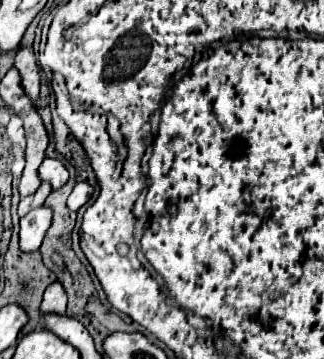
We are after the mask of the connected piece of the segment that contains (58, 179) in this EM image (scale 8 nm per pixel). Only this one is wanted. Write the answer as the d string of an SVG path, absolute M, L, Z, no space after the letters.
M44 158L44 162L38 168L38 176L44 182L50 182L52 190L58 190L68 182L68 170L60 160L52 160L52 158Z

